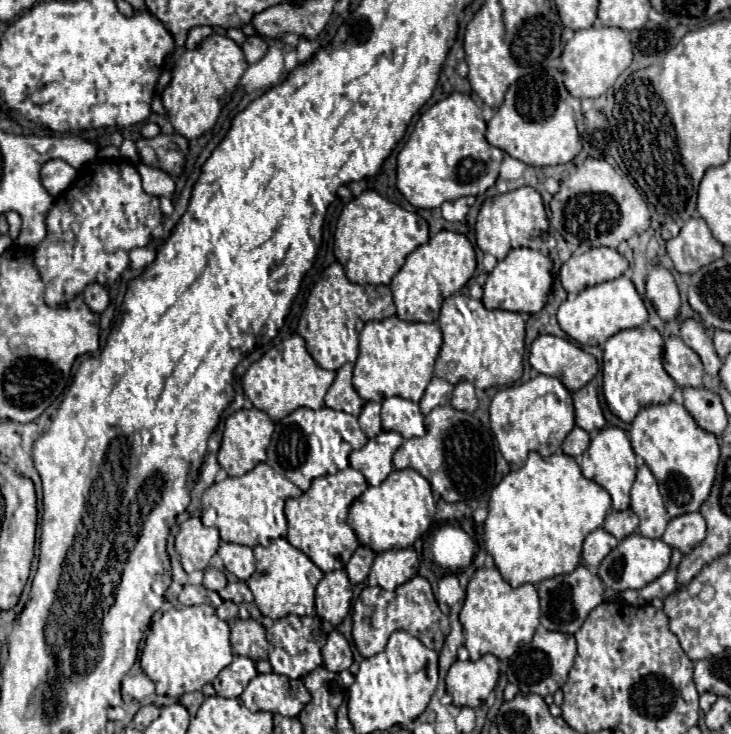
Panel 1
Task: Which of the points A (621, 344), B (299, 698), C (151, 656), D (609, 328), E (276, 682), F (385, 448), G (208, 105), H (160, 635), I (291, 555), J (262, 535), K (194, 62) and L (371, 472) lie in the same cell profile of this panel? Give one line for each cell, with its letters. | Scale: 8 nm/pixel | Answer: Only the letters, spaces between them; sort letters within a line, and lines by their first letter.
A
B E
C H
D
F L
G K
I
J

